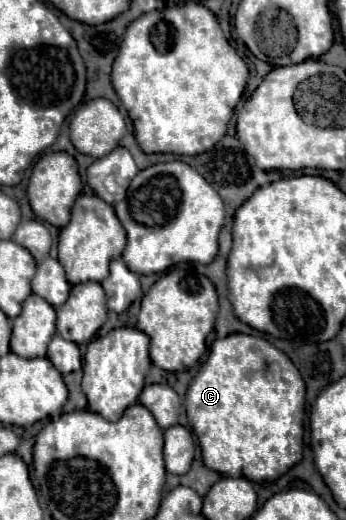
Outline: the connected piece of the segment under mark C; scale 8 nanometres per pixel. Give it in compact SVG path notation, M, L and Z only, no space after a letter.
M229 334L223 340L215 340L209 352L207 362L201 366L199 374L195 376L195 380L189 384L187 390L187 398L185 398L185 408L187 408L187 418L199 438L199 446L203 452L203 464L219 474L227 474L233 478L247 478L251 482L271 482L277 480L279 476L283 476L291 466L295 466L301 460L301 452L303 452L303 416L305 416L305 382L301 378L301 372L295 368L295 364L281 354L277 348L271 346L271 342L267 342L265 338L257 338L257 336L249 336L249 334Z

